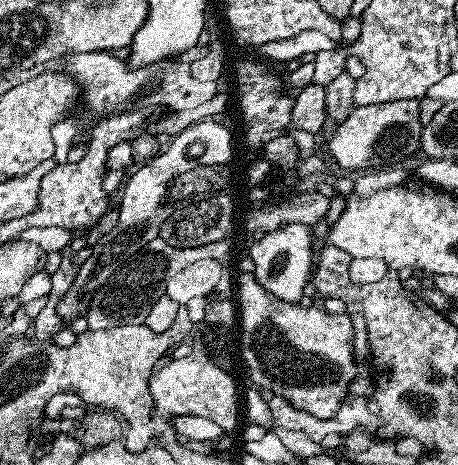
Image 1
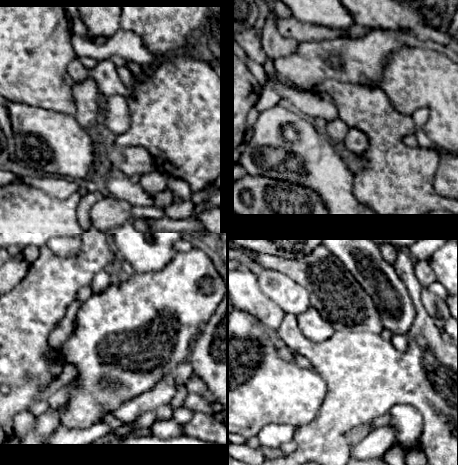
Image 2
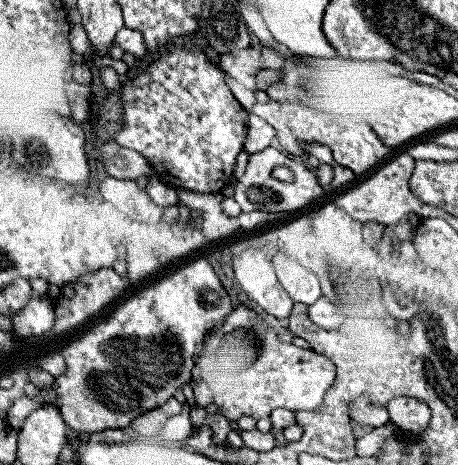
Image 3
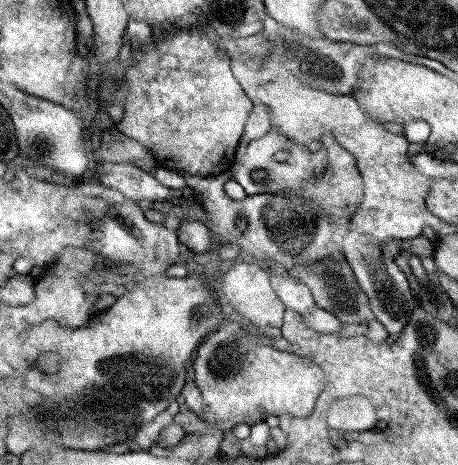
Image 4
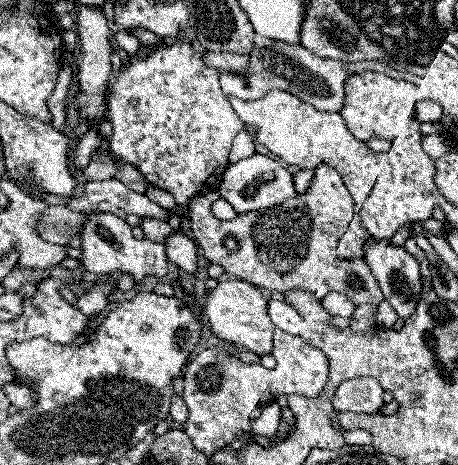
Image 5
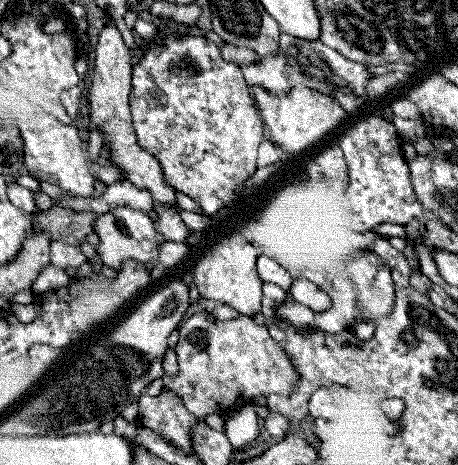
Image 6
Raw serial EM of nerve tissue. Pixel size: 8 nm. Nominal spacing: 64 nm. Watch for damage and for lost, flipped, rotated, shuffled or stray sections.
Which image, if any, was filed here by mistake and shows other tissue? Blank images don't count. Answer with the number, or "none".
none

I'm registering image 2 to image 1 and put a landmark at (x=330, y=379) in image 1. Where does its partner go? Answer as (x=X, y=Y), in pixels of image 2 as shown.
(x=108, y=358)

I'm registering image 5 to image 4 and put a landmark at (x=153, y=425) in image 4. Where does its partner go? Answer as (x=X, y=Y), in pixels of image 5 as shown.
(x=142, y=443)

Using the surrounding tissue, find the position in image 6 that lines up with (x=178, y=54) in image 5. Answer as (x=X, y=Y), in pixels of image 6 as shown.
(x=198, y=48)

